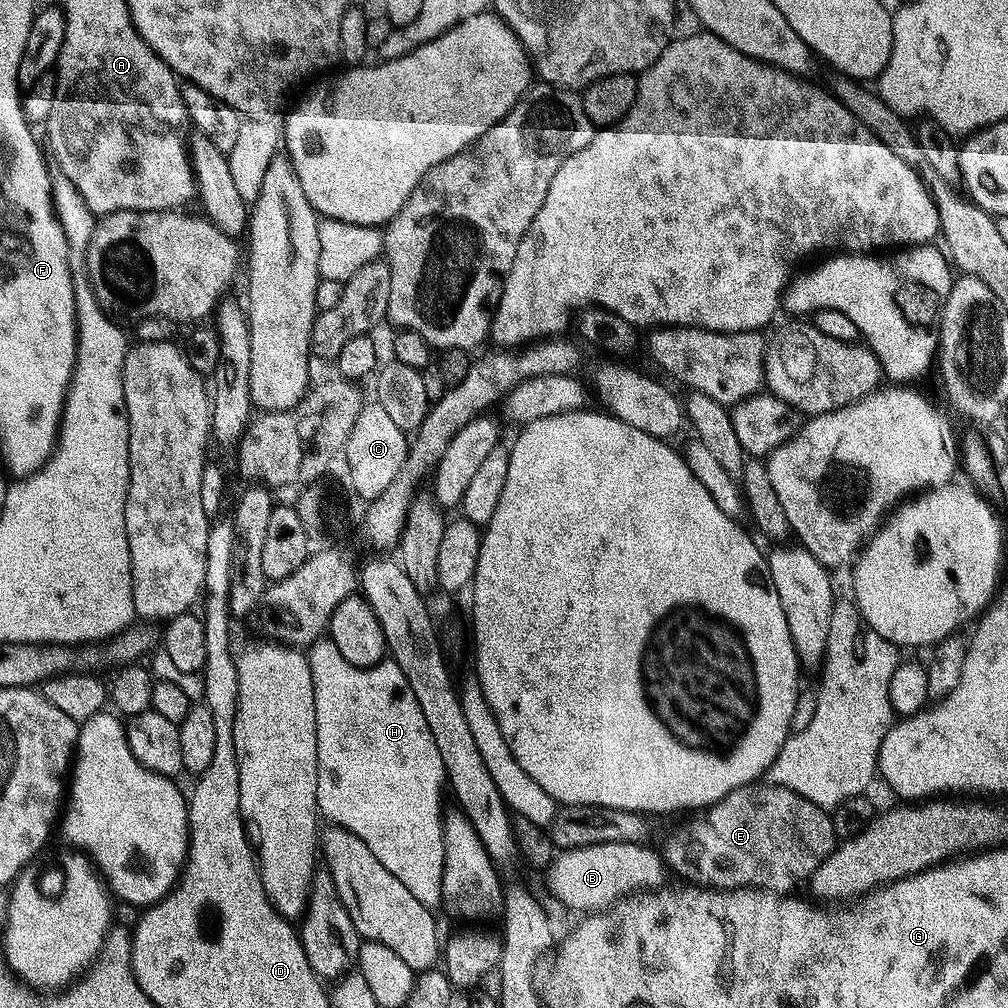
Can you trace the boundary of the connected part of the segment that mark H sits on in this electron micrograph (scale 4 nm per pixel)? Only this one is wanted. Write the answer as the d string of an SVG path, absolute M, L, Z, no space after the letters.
M321 638L307 649L308 666L310 678L314 688L314 714L316 715L316 741L318 742L318 794L316 795L316 806L321 817L328 819L329 825L337 828L350 830L366 846L370 846L370 854L418 898L426 907L435 909L440 904L440 891L442 890L442 862L444 861L444 822L442 819L442 807L440 808L440 795L446 792L446 777L442 758L438 754L436 740L430 734L430 726L426 726L426 718L422 718L422 710L418 706L418 698L414 698L414 690L406 682L406 674L402 674L396 663L391 660L383 660L374 665L373 668L355 668L346 662L338 652L338 647L329 638Z

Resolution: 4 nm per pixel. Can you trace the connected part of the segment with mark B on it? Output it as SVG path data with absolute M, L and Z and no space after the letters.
M606 842L561 851L546 868L548 888L558 903L573 908L579 914L602 912L633 892L659 890L666 884L666 865L663 855L648 847L644 844Z

